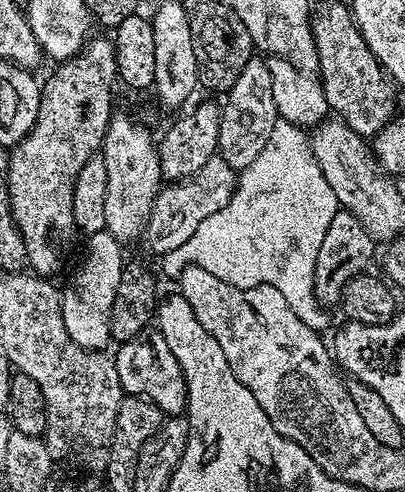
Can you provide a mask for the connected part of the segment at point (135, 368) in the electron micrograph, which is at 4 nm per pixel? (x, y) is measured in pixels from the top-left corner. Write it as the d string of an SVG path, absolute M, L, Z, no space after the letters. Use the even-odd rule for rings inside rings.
M147 329L131 340L117 344L118 352L112 358L116 373L120 373L120 385L126 395L141 395L162 410L163 416L178 417L186 409L186 382L180 365L168 349L168 341L156 329Z

